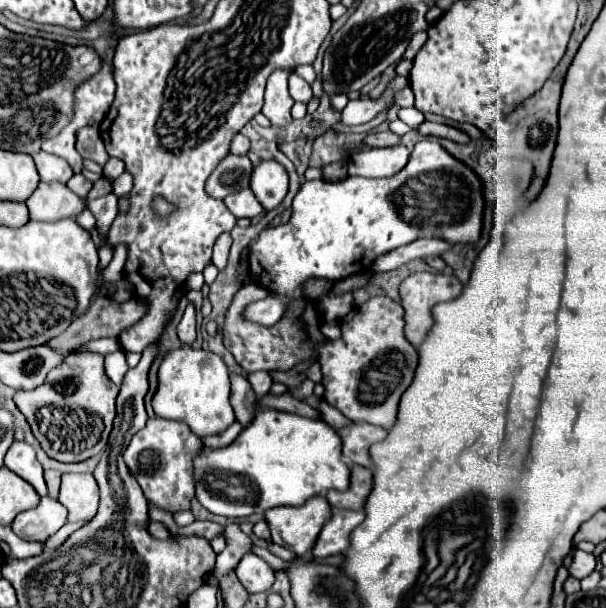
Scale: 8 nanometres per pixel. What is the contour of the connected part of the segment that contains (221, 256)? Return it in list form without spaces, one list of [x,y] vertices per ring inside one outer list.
[[[230,233],[220,235],[220,239],[218,239],[216,245],[214,245],[214,257],[212,257],[212,263],[218,267],[218,271],[222,271],[222,269],[226,267],[230,245],[232,245],[232,237],[230,237]]]

